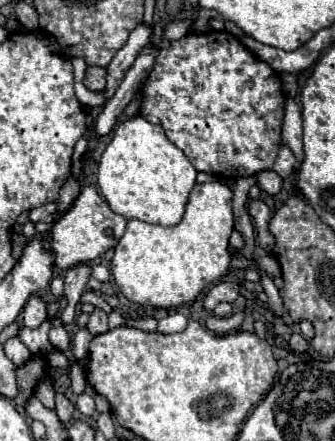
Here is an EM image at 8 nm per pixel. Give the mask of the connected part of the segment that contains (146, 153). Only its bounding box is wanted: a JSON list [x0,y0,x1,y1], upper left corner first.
[97,115,195,225]

